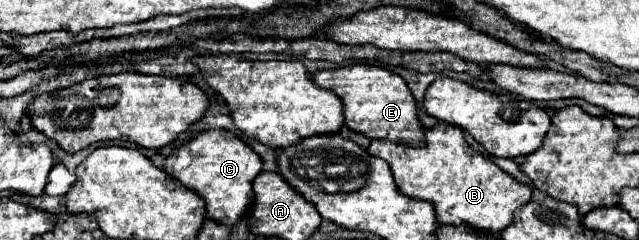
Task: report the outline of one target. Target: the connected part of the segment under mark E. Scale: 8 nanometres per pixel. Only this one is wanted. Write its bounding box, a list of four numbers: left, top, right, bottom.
[313,63,425,147]

